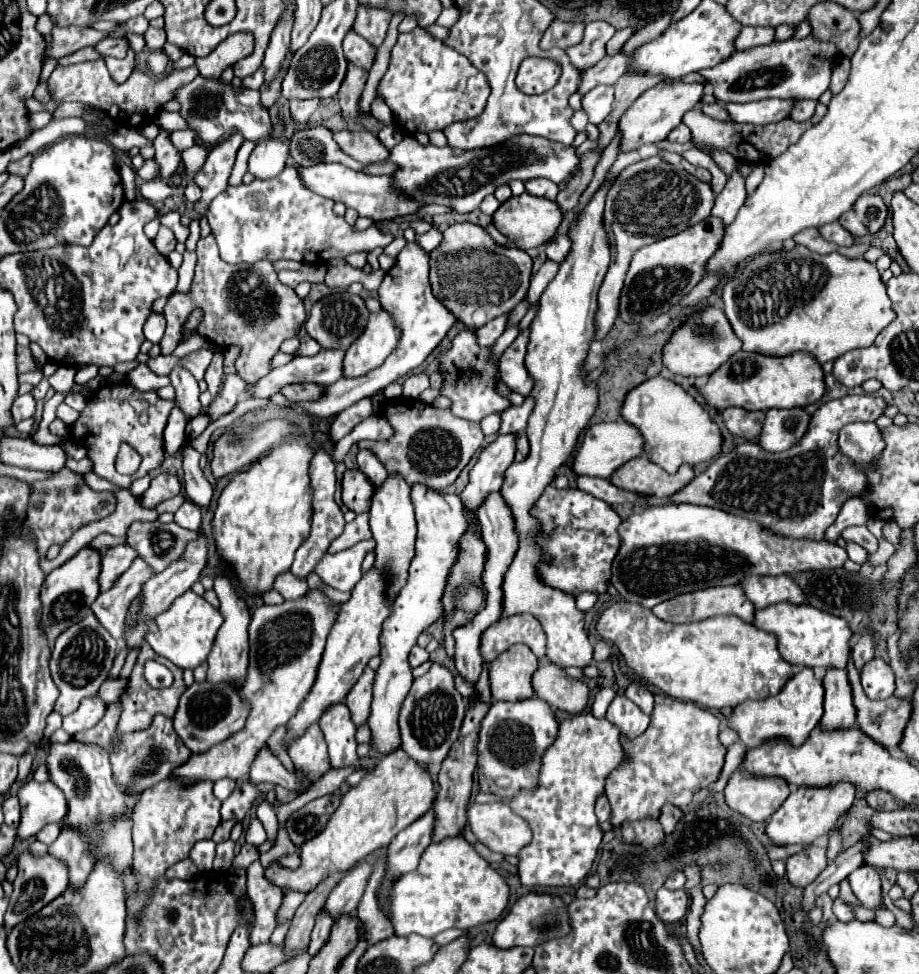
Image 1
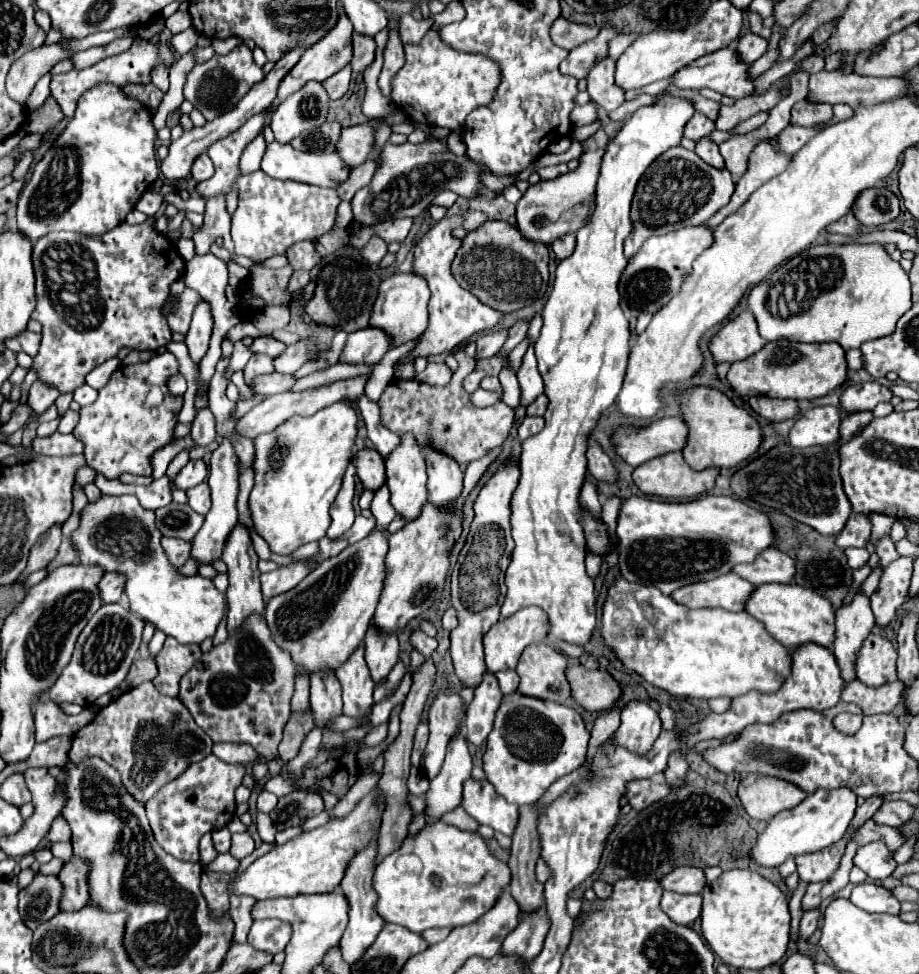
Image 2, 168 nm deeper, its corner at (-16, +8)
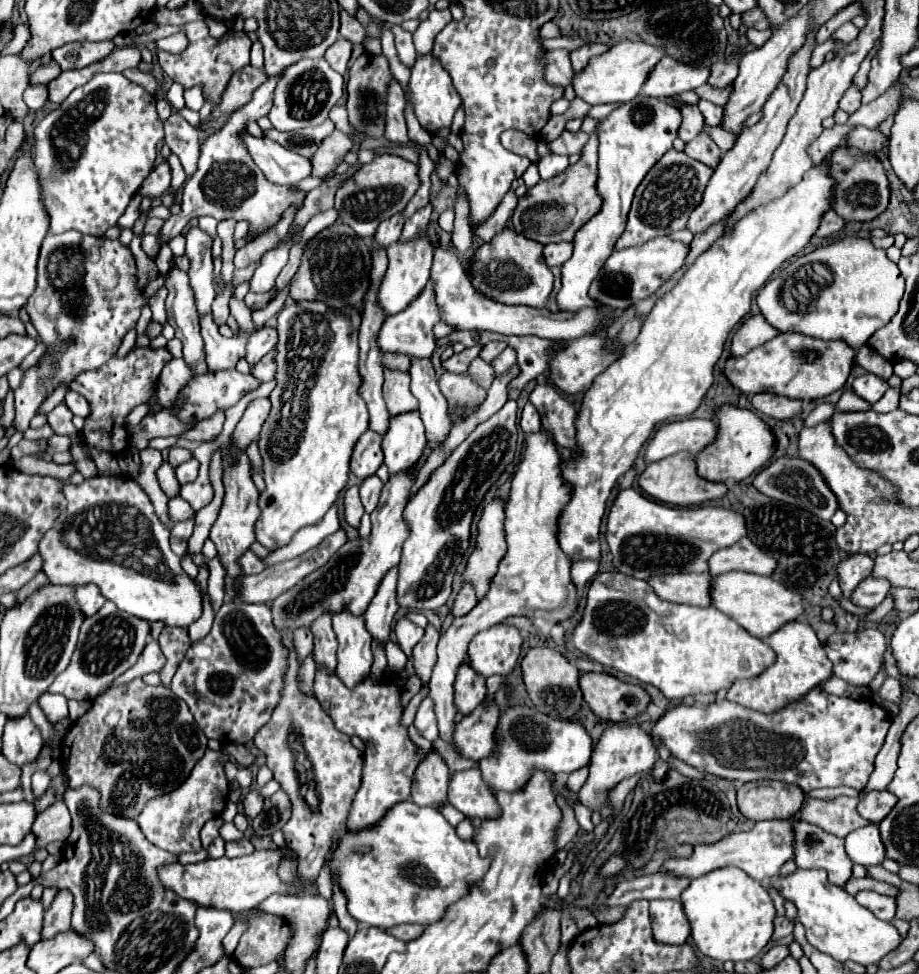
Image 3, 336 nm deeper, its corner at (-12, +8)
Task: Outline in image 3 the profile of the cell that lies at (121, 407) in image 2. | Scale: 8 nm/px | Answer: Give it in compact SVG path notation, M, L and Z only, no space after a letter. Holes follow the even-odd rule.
M134 348L126 358L110 358L100 370L90 370L80 374L70 388L80 392L90 402L90 414L86 416L86 424L80 430L84 436L84 450L86 456L92 460L92 450L108 450L110 454L118 456L128 448L128 428L126 416L138 404L150 402L156 380L162 368L172 360L172 354L166 348Z

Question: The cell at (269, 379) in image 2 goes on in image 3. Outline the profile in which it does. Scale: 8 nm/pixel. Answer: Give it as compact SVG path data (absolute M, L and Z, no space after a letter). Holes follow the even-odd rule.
M220 370L220 374L210 374L210 372L208 372L208 374L204 374L204 376L196 376L196 378L194 378L192 382L188 382L188 384L180 390L180 394L178 394L178 398L184 398L184 400L186 400L186 404L180 406L178 416L180 416L180 420L184 420L184 422L204 420L204 418L212 416L212 414L218 412L218 410L230 408L230 406L236 404L244 394L256 390L258 386L260 386L260 380L254 378L252 372L250 372L250 374L240 374L240 372L236 372L236 370Z

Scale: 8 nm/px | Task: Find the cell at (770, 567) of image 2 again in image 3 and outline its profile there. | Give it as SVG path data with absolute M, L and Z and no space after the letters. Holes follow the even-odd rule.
M742 538L740 542L736 542L736 546L730 546L728 550L718 550L710 558L710 572L714 576L732 570L772 576L772 572L776 570L776 560L760 550L756 544L752 544L748 538Z

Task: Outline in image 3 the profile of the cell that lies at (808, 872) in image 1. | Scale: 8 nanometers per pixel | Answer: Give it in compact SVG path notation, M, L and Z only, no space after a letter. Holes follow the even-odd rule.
M796 822L796 828L802 828L796 834L796 866L804 870L822 868L834 886L844 886L852 878L852 862L844 852L844 840L808 822Z

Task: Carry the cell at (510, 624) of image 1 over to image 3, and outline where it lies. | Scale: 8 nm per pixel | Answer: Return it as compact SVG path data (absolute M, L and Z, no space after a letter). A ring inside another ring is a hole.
M496 624L482 630L468 646L470 666L484 678L492 674L508 676L516 666L522 648L522 634L512 624Z

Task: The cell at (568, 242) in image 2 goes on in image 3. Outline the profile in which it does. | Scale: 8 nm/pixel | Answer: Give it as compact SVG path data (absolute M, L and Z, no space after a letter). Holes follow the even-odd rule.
M558 242L544 246L544 260L548 266L562 266L572 256L572 242Z

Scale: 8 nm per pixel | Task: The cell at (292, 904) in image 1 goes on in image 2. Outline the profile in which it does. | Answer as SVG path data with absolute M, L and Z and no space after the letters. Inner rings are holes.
M268 918L268 920L256 920L250 928L248 934L248 944L254 950L260 952L268 952L268 954L278 954L286 948L288 940L292 936L292 928L286 922L280 922L276 918Z

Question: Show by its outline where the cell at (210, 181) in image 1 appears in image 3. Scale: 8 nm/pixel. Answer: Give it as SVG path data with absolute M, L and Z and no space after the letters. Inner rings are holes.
M198 226L190 228L186 234L186 256L190 260L190 268L188 268L188 278L190 278L190 288L194 290L194 300L196 300L196 308L198 308L198 316L206 316L210 314L210 306L212 300L216 296L216 288L214 288L214 266L212 266L212 242L214 238L200 230Z

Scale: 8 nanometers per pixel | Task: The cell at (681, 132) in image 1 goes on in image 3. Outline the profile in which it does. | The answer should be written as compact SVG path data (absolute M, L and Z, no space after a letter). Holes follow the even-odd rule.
M682 106L682 126L678 130L678 136L684 140L684 142L690 142L692 138L696 138L702 130L704 130L704 116L702 112L698 110L698 106Z

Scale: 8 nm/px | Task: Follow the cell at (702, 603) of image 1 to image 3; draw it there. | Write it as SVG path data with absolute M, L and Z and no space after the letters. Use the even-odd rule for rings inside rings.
M668 574L650 578L654 592L668 602L690 606L712 606L710 574Z

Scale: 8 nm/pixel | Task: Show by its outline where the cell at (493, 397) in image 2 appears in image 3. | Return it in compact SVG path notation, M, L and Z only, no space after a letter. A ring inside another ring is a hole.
M504 336L502 340L516 348L518 366L522 370L522 374L508 384L508 390L522 390L526 386L526 382L530 382L538 374L546 372L546 368L548 368L548 352L546 352L548 340L536 338L536 336Z

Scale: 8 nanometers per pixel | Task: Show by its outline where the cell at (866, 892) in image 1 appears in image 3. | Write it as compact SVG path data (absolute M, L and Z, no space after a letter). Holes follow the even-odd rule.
M864 826L854 830L846 838L846 854L854 864L878 866L886 858L886 850L878 832L878 826Z

